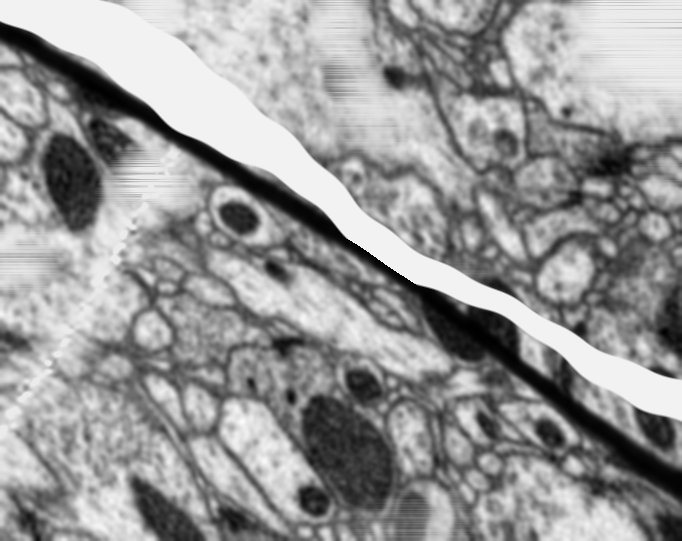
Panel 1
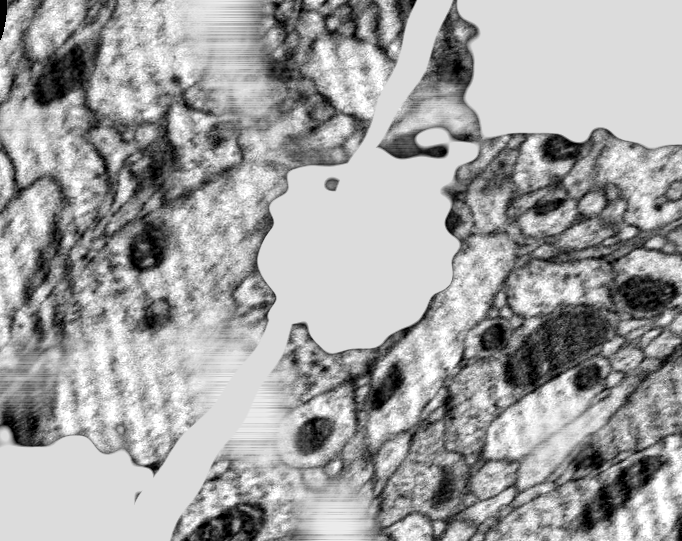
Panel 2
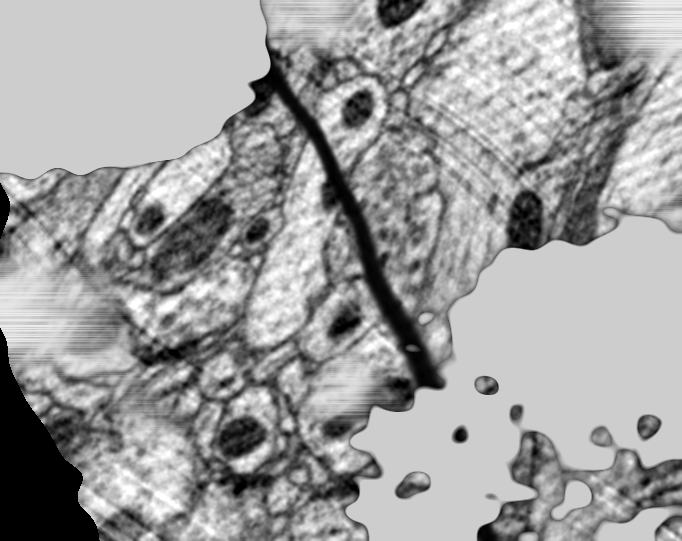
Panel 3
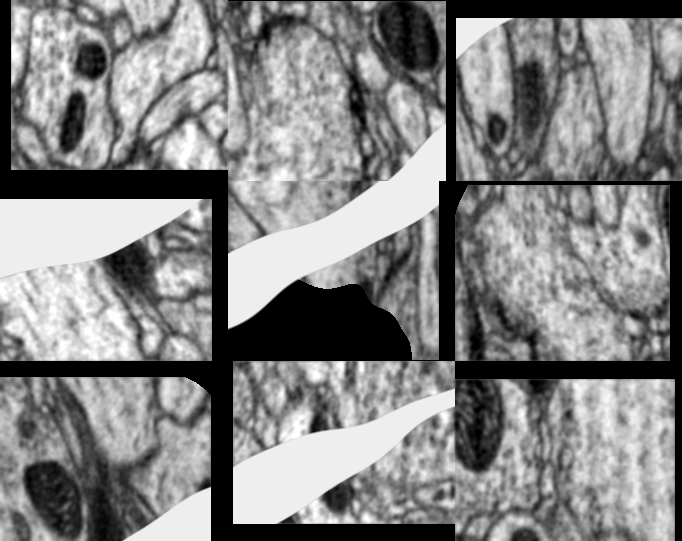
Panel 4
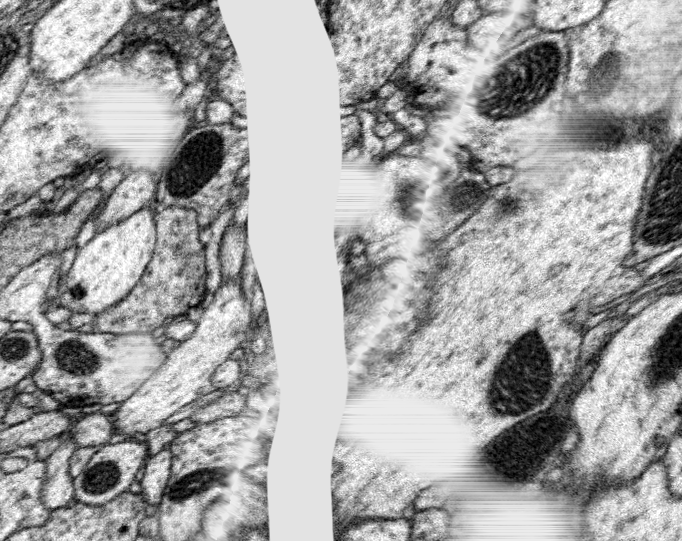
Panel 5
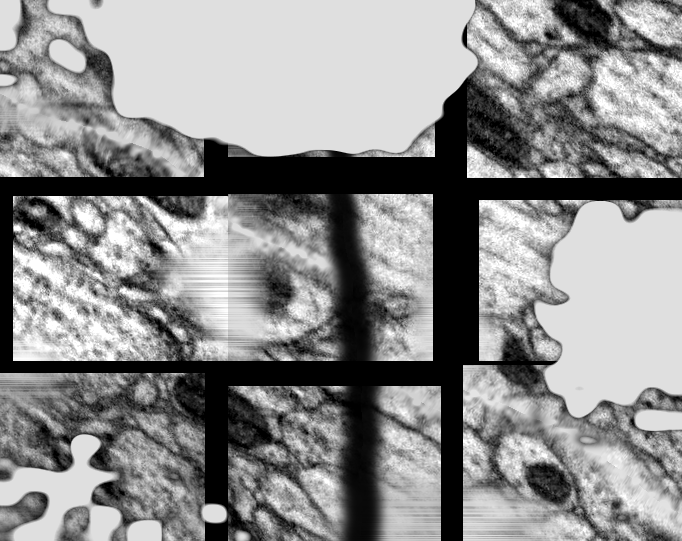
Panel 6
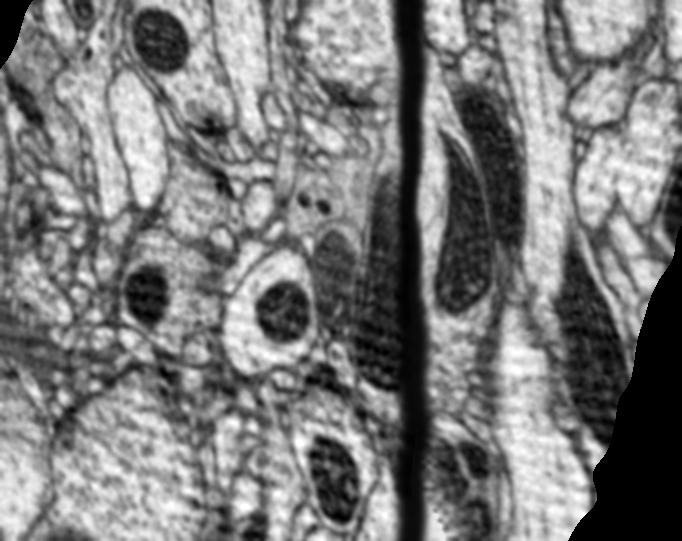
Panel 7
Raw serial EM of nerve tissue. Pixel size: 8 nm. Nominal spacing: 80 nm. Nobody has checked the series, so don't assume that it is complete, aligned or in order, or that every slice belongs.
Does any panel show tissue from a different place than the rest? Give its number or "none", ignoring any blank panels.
none

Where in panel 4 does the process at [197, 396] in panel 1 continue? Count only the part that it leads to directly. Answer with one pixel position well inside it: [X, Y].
[404, 103]

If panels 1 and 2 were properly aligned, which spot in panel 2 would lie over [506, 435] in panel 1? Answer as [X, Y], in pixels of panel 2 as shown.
[556, 192]

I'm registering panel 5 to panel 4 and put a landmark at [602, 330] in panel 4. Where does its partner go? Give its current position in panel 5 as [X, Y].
[366, 76]

